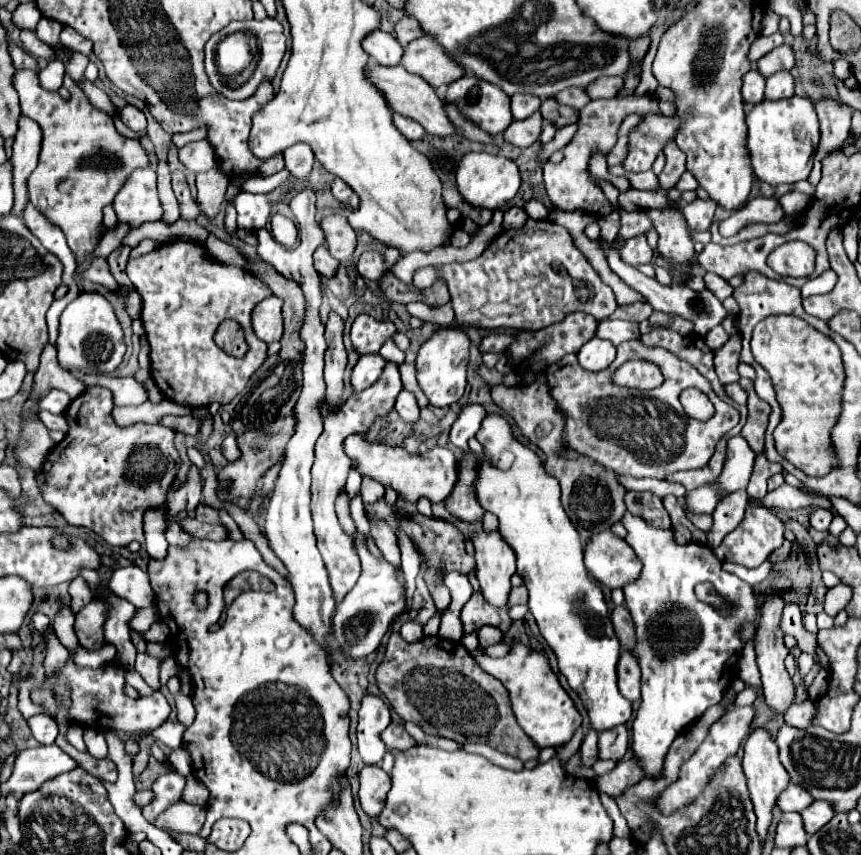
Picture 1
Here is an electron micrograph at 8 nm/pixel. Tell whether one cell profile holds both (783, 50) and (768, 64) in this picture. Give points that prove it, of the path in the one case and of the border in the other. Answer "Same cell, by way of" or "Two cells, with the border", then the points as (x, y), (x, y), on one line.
Same cell, by way of (774, 55)

